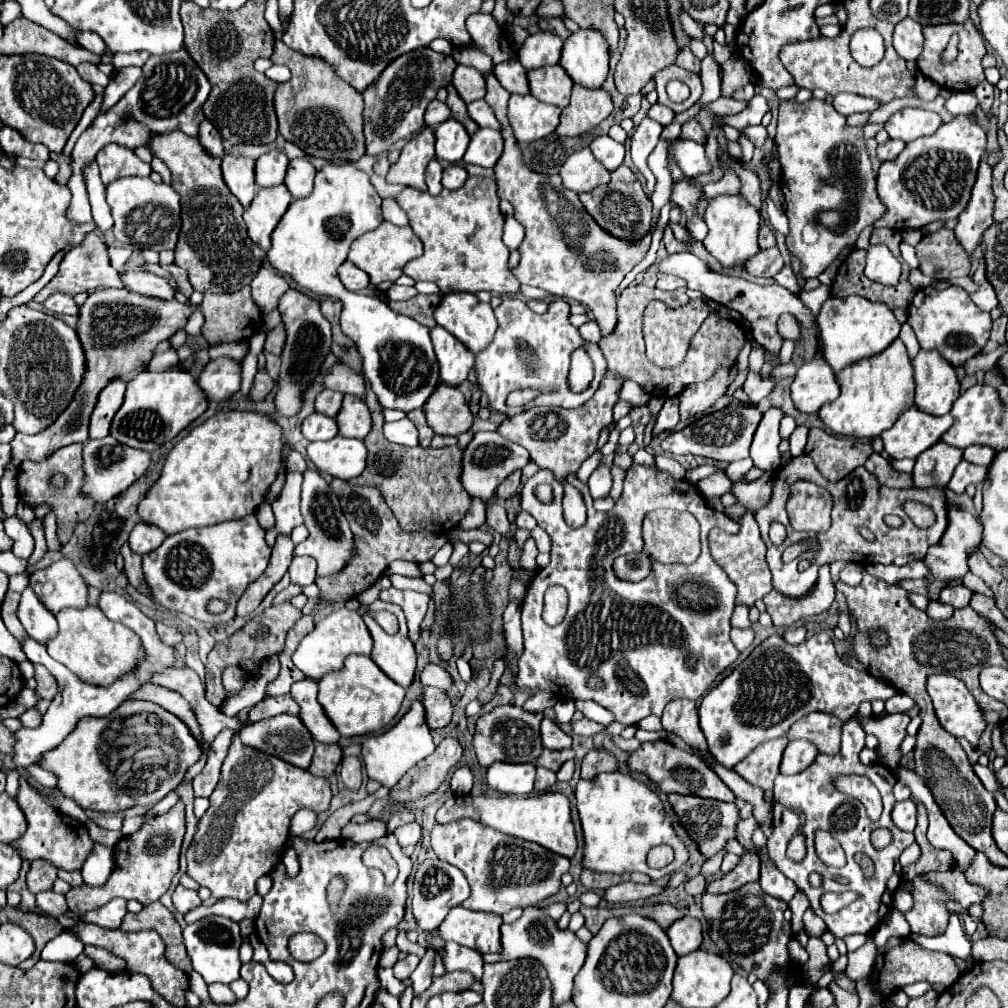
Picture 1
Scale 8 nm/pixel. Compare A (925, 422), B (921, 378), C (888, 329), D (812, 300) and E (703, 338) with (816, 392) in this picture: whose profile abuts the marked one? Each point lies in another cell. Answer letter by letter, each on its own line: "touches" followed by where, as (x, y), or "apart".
A: apart
B: apart
C: touches (827, 363)
D: apart
E: apart

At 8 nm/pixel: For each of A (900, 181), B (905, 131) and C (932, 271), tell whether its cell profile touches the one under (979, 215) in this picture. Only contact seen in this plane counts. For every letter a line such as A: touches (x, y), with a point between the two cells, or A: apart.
A: touches (972, 187)
B: apart
C: touches (960, 243)

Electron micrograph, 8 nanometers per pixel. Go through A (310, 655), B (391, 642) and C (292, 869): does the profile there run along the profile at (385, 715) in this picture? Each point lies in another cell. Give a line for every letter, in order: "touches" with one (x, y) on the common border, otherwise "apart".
A: touches (344, 663)
B: touches (386, 674)
C: apart

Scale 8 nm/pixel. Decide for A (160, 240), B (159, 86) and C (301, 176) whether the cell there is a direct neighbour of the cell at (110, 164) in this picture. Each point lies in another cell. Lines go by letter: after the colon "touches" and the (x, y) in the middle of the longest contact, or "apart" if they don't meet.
A: touches (127, 176)
B: touches (115, 143)
C: apart

